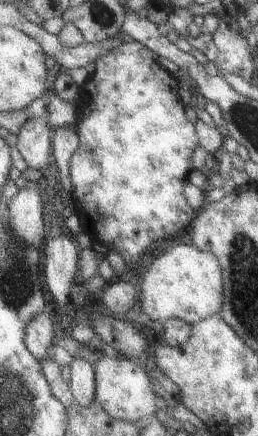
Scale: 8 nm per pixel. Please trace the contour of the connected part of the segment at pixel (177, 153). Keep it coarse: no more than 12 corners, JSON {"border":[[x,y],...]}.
{"border":[[131,39],[76,99],[70,197],[136,267],[195,221],[199,136]]}

